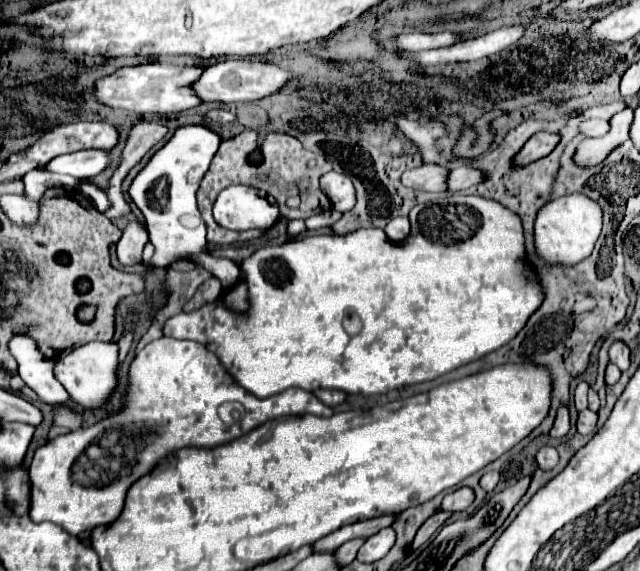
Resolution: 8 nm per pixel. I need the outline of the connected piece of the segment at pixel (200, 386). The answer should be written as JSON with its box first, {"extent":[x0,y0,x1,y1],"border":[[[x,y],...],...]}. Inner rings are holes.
{"extent":[29,336,333,536],"border":[[[163,336],[159,340],[149,342],[131,362],[127,374],[127,390],[119,412],[99,420],[95,426],[57,436],[35,452],[29,468],[29,478],[31,478],[29,516],[33,522],[45,522],[45,520],[53,522],[75,536],[85,530],[93,530],[97,526],[109,526],[123,512],[129,486],[133,486],[137,478],[149,474],[157,466],[157,462],[165,460],[173,450],[183,446],[189,448],[223,446],[277,416],[301,416],[301,414],[315,414],[315,416],[329,418],[333,416],[333,410],[323,402],[317,402],[317,398],[311,392],[305,392],[301,388],[289,388],[269,398],[257,398],[233,380],[233,376],[221,366],[219,358],[211,350],[207,350],[207,346],[201,346],[199,342],[175,340]],[[223,402],[241,402],[245,408],[245,418],[231,426],[223,424],[221,418],[217,416],[217,408]]]}

